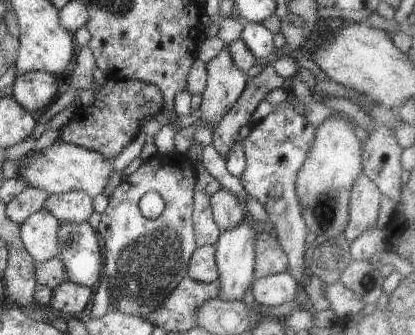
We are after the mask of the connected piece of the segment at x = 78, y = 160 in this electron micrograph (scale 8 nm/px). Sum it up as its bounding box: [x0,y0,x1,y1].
[17,140,113,197]

